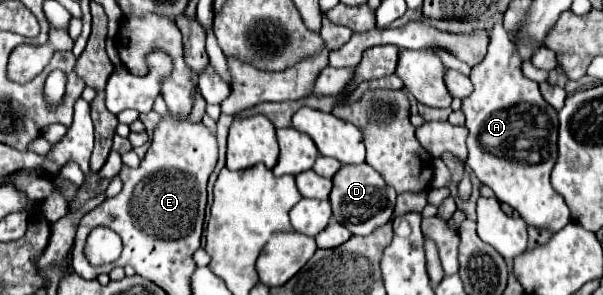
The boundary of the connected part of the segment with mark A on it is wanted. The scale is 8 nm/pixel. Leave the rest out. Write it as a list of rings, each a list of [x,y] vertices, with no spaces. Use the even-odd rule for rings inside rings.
[[[502,19],[490,31],[490,47],[486,59],[472,69],[474,93],[462,101],[468,127],[468,159],[466,165],[486,183],[498,201],[508,203],[520,217],[538,229],[552,233],[570,223],[566,203],[550,185],[550,173],[558,155],[558,113],[538,91],[538,83],[522,73],[522,59],[510,43]]]

